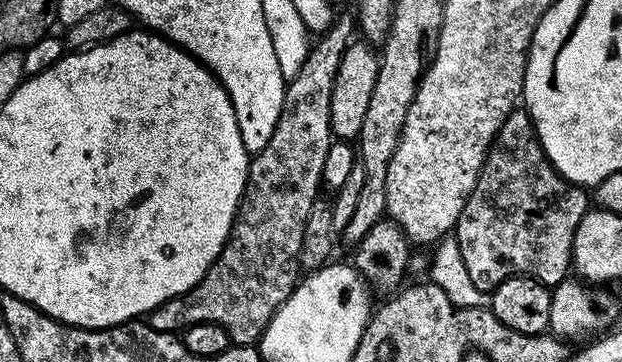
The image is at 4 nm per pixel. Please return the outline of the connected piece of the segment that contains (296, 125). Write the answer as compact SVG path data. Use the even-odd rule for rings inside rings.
M340 16L311 45L300 72L287 81L280 120L276 120L276 132L272 132L272 140L268 140L265 148L250 159L242 201L238 203L238 213L234 215L234 223L224 248L191 290L178 298L164 300L164 304L150 310L148 324L156 328L156 332L174 334L192 324L211 322L226 329L233 345L254 346L268 328L272 316L286 303L300 281L298 257L300 244L304 240L304 224L308 220L308 212L312 212L312 204L320 196L324 156L328 156L332 141L330 109L332 88L336 84L336 68L340 68L340 56L350 47L355 34L355 19Z

